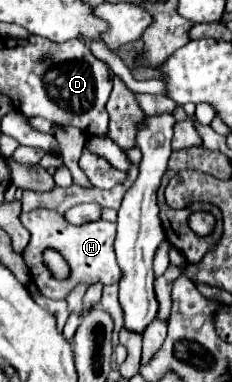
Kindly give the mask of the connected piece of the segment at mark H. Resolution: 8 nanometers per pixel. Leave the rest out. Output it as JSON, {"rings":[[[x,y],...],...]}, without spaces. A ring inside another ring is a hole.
{"rings":[[[42,207],[22,213],[20,219],[22,219],[24,227],[30,231],[30,243],[26,245],[22,257],[30,269],[30,279],[40,287],[44,297],[66,299],[68,293],[80,283],[112,285],[112,283],[120,281],[120,267],[116,265],[116,255],[112,253],[116,223],[94,221],[94,223],[86,223],[86,225],[78,227],[78,225],[70,225],[58,211],[42,209]],[[44,249],[56,249],[68,261],[70,277],[66,277],[64,281],[58,281],[52,277],[52,273],[48,273],[48,267],[44,265]]]}

